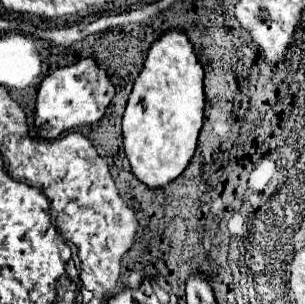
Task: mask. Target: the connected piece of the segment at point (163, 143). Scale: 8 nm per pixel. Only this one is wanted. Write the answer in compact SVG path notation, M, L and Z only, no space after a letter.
M180 30L166 32L148 50L144 68L134 82L130 100L128 100L124 116L122 116L122 140L124 140L126 160L130 162L132 174L148 188L164 188L166 184L174 182L184 172L188 162L192 160L192 154L196 150L198 132L202 128L202 116L204 116L202 114L204 112L202 78L204 78L204 70L184 32L180 32Z

